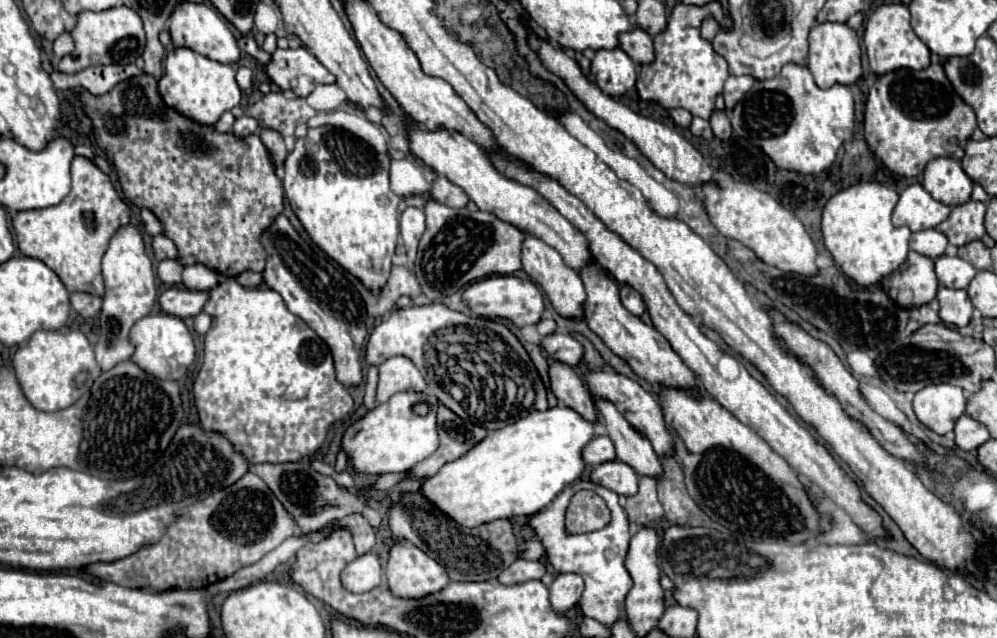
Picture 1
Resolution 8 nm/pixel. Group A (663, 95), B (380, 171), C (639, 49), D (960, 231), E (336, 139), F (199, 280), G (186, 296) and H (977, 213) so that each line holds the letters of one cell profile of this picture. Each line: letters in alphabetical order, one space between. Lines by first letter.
A
B E
C
D H
F
G

